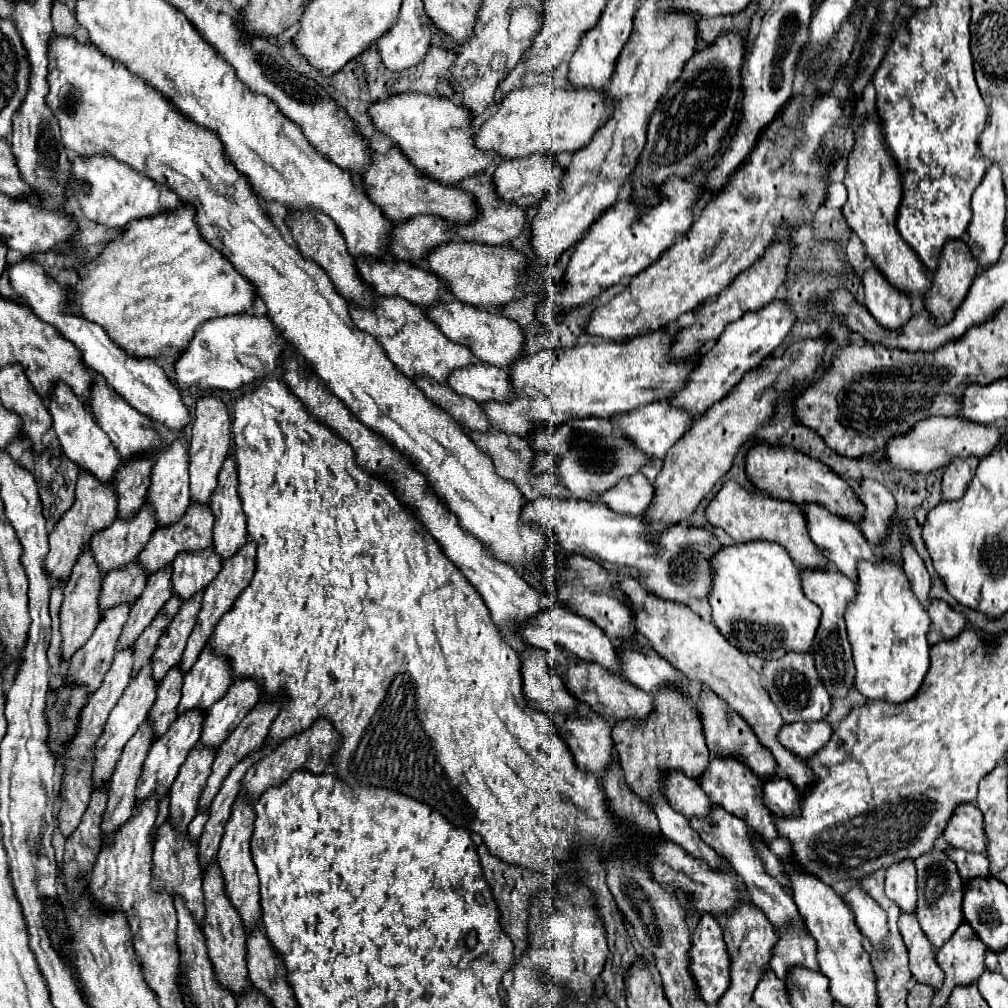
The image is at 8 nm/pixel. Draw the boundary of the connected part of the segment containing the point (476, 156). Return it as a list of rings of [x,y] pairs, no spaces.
[[[403,92],[385,100],[377,100],[367,112],[373,120],[373,126],[397,144],[397,148],[409,158],[415,170],[439,184],[457,184],[467,176],[483,172],[495,158],[499,158],[497,154],[481,152],[473,146],[477,128],[471,122],[471,114],[447,98]]]

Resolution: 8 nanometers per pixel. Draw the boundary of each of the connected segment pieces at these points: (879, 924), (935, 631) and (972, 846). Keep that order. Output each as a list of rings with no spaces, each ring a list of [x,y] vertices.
[[[855,882],[851,892],[847,894],[847,902],[857,918],[857,926],[859,930],[869,938],[869,942],[873,946],[879,946],[885,936],[887,936],[887,916],[885,912],[879,908],[879,904],[875,904],[875,900],[871,900],[871,896],[867,896],[859,884]]]
[[[933,600],[927,612],[931,616],[931,628],[927,634],[927,640],[931,646],[941,640],[951,640],[965,630],[965,624],[967,624],[965,616],[951,610],[951,606],[941,600]]]
[[[957,804],[951,822],[945,826],[943,838],[953,848],[967,852],[985,852],[987,838],[983,832],[983,814],[975,804]]]

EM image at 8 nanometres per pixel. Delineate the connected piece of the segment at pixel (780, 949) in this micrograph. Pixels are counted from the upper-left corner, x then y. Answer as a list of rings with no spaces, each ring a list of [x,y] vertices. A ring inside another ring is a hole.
[[[779,928],[779,944],[775,944],[775,952],[771,956],[771,970],[785,980],[787,970],[791,966],[803,966],[809,970],[819,970],[817,966],[817,946],[815,940],[801,932],[801,928]]]

